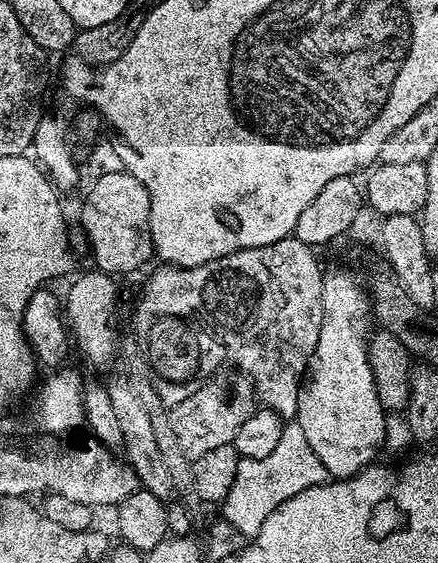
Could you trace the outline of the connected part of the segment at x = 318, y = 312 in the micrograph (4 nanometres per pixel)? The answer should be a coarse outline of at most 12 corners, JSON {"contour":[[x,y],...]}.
{"contour":[[290,235],[159,266],[133,336],[168,409],[232,360],[294,417],[325,272]]}

